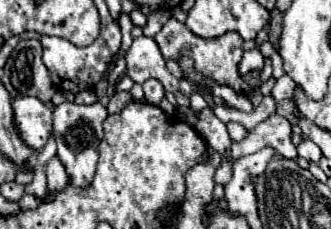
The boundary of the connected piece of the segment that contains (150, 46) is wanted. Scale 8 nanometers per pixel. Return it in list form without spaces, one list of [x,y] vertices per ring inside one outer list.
[[[138,37],[132,41],[132,47],[124,55],[126,59],[126,75],[134,83],[144,83],[146,79],[158,79],[166,91],[174,93],[180,109],[190,109],[190,99],[184,97],[178,89],[180,79],[176,79],[164,65],[164,57],[152,37]]]

